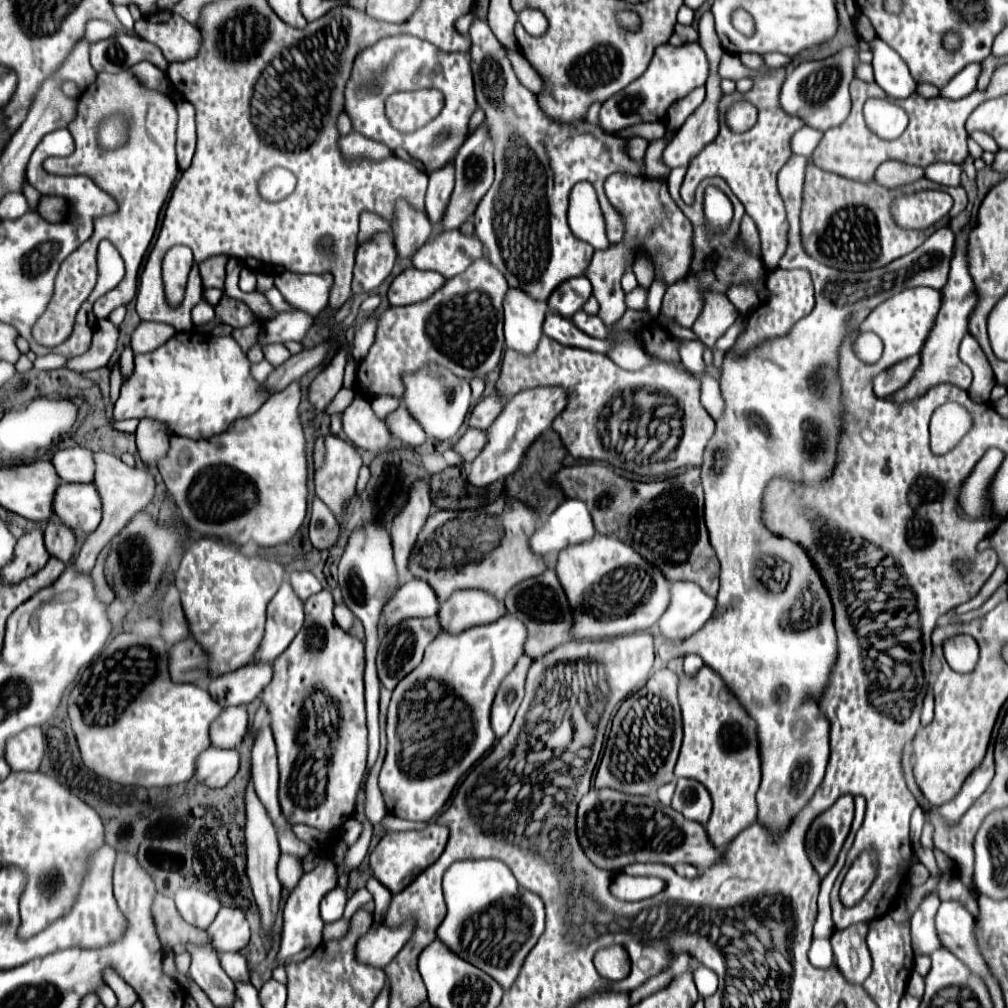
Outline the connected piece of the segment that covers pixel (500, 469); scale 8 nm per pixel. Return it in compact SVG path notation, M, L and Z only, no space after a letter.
M535 388L513 396L503 406L495 422L485 430L487 442L479 452L479 456L471 462L471 470L467 474L469 484L489 486L513 474L513 470L517 470L517 466L521 464L521 458L525 458L525 450L529 448L529 442L533 442L537 434L543 434L545 430L551 428L551 422L565 408L565 404L567 404L567 396L559 388Z

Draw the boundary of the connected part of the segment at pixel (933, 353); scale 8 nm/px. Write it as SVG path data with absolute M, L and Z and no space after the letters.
M957 232L955 234L955 258L951 262L951 270L949 270L949 280L945 284L945 288L941 290L941 308L937 312L935 324L923 344L921 350L921 364L917 368L917 372L913 374L913 378L899 388L895 394L889 394L885 400L891 400L895 404L903 404L903 402L913 402L917 398L921 398L929 388L941 384L941 382L951 382L955 386L961 386L963 390L969 388L971 384L971 370L967 364L963 364L957 356L957 342L961 342L961 338L967 334L967 318L975 306L975 286L973 280L967 274L967 260L965 260L965 246L967 246L967 234Z

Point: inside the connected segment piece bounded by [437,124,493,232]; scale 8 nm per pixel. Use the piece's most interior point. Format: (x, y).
(474, 162)

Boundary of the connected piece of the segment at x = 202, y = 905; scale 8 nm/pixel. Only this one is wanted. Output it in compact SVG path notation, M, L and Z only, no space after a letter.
M185 888L175 894L177 910L185 918L185 922L189 922L197 928L209 928L211 922L215 920L217 912L221 908L221 904L215 900L217 898L205 896L203 892L193 890L193 888Z

